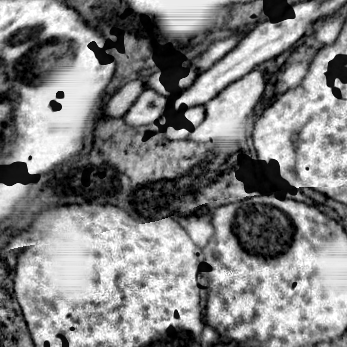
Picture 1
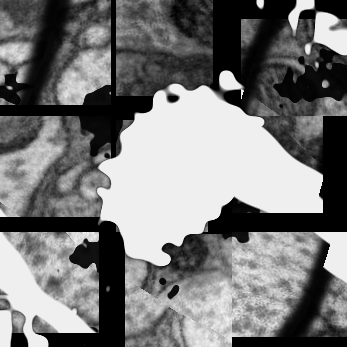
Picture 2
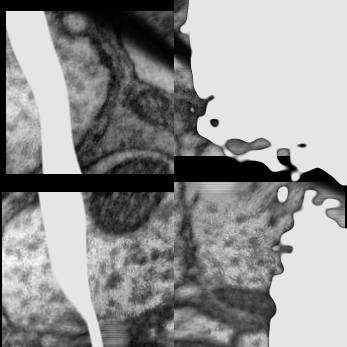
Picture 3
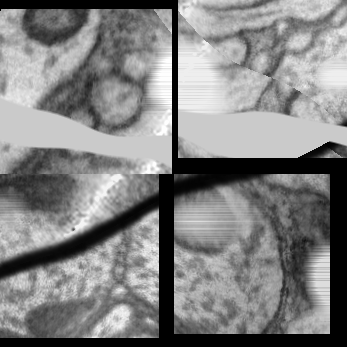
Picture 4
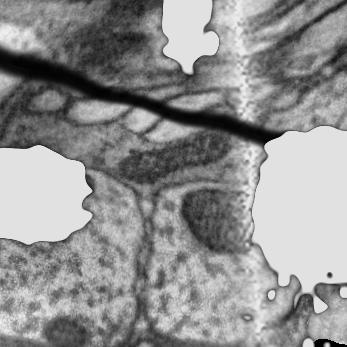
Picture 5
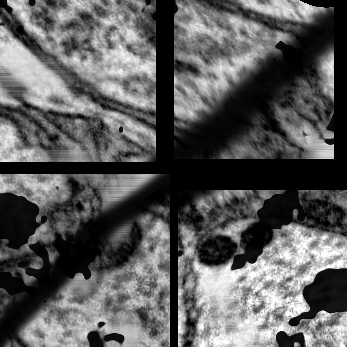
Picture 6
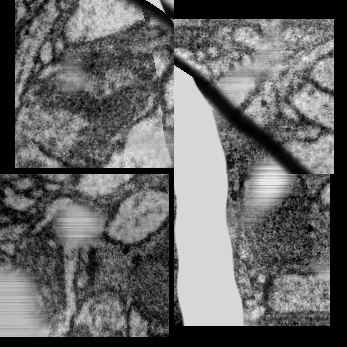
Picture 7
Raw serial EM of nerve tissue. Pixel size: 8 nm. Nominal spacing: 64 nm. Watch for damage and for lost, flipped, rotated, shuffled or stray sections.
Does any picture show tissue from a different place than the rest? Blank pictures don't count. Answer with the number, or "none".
7

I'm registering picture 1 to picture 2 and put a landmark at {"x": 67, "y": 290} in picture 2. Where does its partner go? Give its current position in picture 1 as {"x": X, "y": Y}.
{"x": 287, "y": 313}

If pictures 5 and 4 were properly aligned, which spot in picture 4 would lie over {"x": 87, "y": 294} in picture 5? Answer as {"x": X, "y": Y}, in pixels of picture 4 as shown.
{"x": 64, "y": 273}

